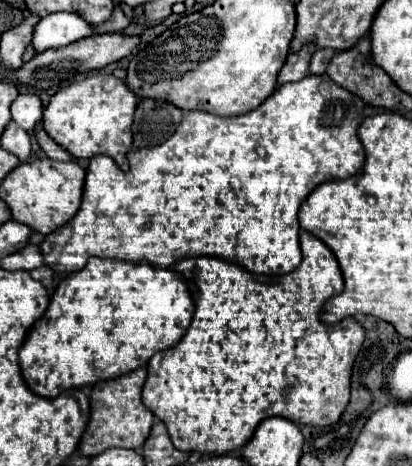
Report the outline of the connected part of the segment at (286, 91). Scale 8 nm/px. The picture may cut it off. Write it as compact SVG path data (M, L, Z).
M308 74L306 78L298 80L298 82L288 82L282 84L266 102L262 102L256 110L242 114L242 116L234 116L234 118L222 118L222 116L214 116L202 110L194 110L194 112L184 112L184 118L180 122L180 126L176 128L176 132L170 136L170 140L166 140L160 146L152 146L146 150L132 150L130 152L130 170L122 172L114 160L110 156L94 156L86 168L86 182L84 182L84 198L82 198L82 206L78 210L78 214L64 226L60 226L58 230L54 230L52 234L48 234L44 238L44 242L40 244L40 252L44 256L44 264L58 274L60 278L66 278L78 270L82 270L88 262L88 258L98 256L98 258L110 258L110 260L122 260L122 262L150 262L154 266L160 268L170 268L176 262L184 260L184 258L198 258L198 256L212 256L212 258L224 258L230 260L238 266L242 266L244 270L252 272L252 274L266 274L266 276L282 276L288 274L290 270L294 270L300 260L302 260L302 252L300 252L300 242L298 242L298 208L300 204L306 200L306 196L320 184L328 182L328 180L344 180L354 176L362 164L364 164L364 148L356 136L358 124L360 124L360 114L362 114L362 106L364 102L350 94L346 88L330 82L330 78L326 74L322 76L314 76Z

